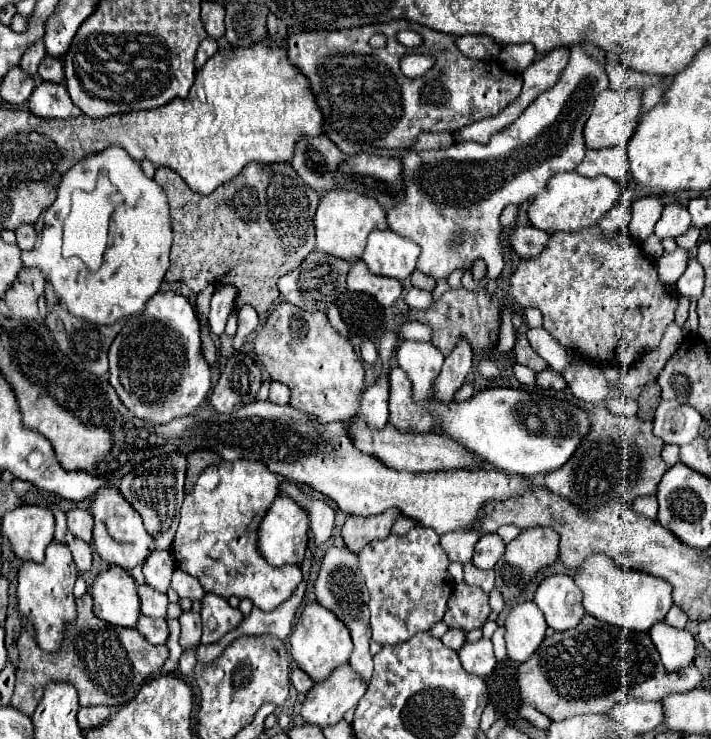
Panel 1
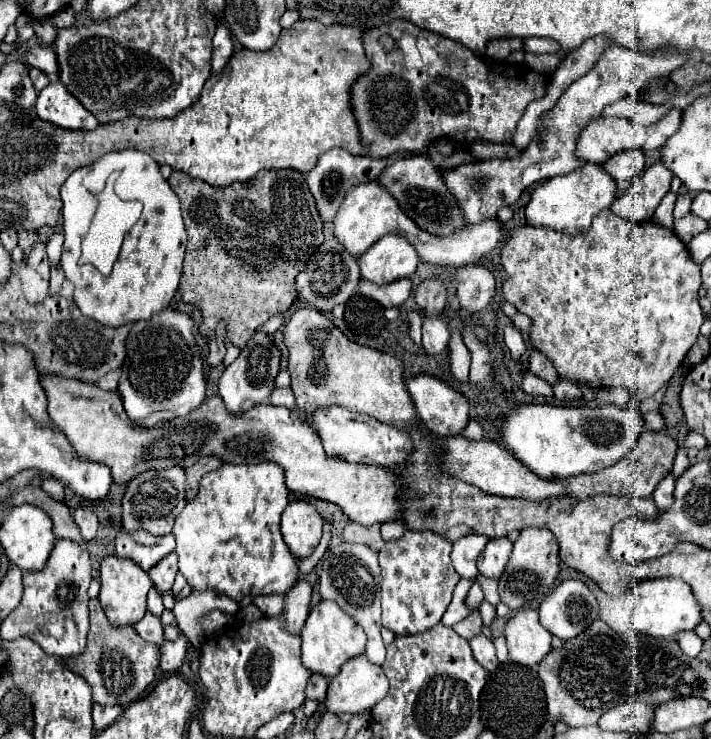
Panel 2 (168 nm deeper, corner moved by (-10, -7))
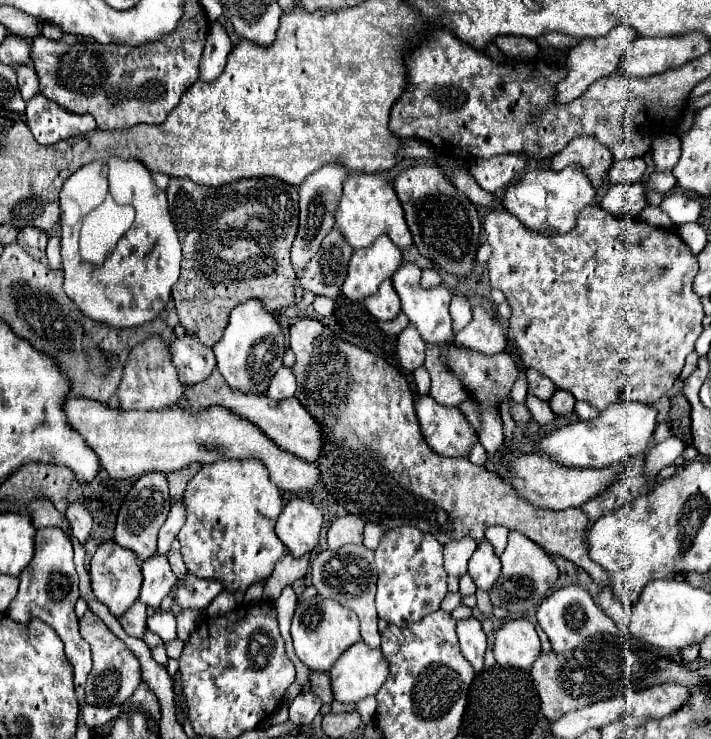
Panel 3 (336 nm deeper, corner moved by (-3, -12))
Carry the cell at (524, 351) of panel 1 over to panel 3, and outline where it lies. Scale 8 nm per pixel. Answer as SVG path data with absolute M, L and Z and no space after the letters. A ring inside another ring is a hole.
M526 370L526 378L528 378L528 394L540 400L550 400L550 396L556 392L556 386L552 384L552 380L548 380L536 370Z

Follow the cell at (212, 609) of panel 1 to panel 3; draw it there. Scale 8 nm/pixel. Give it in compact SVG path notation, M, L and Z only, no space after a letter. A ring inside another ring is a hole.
M186 572L184 576L178 576L172 598L180 604L180 608L204 610L222 590L224 586L220 582L204 580Z

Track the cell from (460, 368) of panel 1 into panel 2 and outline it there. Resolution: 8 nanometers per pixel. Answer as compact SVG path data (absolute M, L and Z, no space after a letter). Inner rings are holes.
M421 373L421 375L415 375L415 377L409 377L405 381L405 387L411 395L411 401L413 401L413 407L417 411L417 417L419 421L435 435L439 437L451 437L451 435L459 435L467 421L469 421L469 403L465 399L463 393L459 393L457 389L453 389L447 381L435 377L435 375L427 375L427 373Z

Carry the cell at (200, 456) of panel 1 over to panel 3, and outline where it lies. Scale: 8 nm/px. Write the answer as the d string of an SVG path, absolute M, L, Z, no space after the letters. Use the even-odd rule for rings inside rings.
M194 462L194 464L182 468L180 472L166 474L166 478L168 478L168 490L170 490L170 500L178 500L178 498L184 494L188 480L200 470L200 466L202 466L202 464L196 464L196 462Z

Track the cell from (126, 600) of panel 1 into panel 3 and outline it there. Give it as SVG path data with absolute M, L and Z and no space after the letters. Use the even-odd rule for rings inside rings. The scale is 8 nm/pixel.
M106 540L98 546L96 554L90 560L90 586L92 594L98 602L106 604L108 610L114 616L124 614L138 598L140 586L142 586L142 574L140 574L140 562L136 552L122 548L114 540Z

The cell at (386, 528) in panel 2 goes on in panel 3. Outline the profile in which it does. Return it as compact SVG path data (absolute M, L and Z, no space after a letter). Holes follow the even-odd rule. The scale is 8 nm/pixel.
M368 522L368 524L364 526L364 546L370 548L370 550L374 550L374 548L378 546L382 534L384 534L384 532L382 532L382 528L380 528L378 524Z

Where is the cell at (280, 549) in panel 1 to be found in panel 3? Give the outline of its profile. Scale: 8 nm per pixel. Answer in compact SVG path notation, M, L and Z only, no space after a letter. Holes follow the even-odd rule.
M292 498L284 506L276 522L276 534L294 558L314 550L320 540L324 514L322 510L304 498Z

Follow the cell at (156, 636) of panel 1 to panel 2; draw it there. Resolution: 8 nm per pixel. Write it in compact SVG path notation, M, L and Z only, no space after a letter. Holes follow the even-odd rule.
M147 611L147 615L135 625L135 631L149 643L155 643L155 645L163 645L163 623L159 617L151 615Z

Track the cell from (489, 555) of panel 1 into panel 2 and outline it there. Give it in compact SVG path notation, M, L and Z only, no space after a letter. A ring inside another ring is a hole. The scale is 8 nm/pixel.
M505 537L489 539L487 547L483 549L483 553L477 559L479 573L485 575L485 577L499 579L507 561L509 561L509 557L511 557L511 547L513 547L513 543Z

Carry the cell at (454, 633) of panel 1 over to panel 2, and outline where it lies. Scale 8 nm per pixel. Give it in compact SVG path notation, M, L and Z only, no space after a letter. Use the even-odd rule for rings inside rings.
M469 613L463 621L459 621L455 627L455 633L457 635L461 635L463 639L473 639L475 635L479 635L481 633L481 629L483 629L483 623L481 623L481 617L479 617L479 613Z

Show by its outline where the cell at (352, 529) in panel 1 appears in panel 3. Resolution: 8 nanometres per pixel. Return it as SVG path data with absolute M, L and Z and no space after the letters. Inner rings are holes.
M352 514L340 516L332 522L328 530L328 548L338 550L340 546L352 542L352 544L362 544L362 530L364 530L364 520Z

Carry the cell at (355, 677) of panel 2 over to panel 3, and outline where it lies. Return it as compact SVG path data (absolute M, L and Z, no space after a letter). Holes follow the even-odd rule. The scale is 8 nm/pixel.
M362 640L352 644L330 670L334 698L356 704L364 696L376 694L388 678L388 660L380 648L368 648Z

